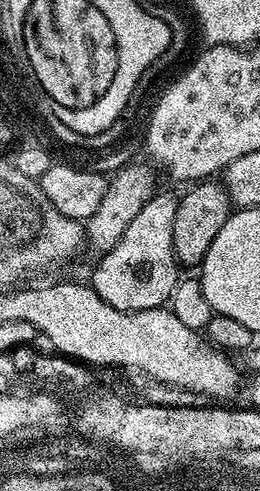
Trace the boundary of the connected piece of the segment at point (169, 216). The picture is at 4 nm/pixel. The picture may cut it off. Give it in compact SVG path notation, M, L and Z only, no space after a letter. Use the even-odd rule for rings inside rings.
M154 194L138 210L134 222L126 226L126 234L109 252L99 257L92 272L90 287L110 306L123 312L141 312L163 308L171 301L177 280L182 272L174 254L174 214L177 197ZM177 268L177 269L176 269Z

